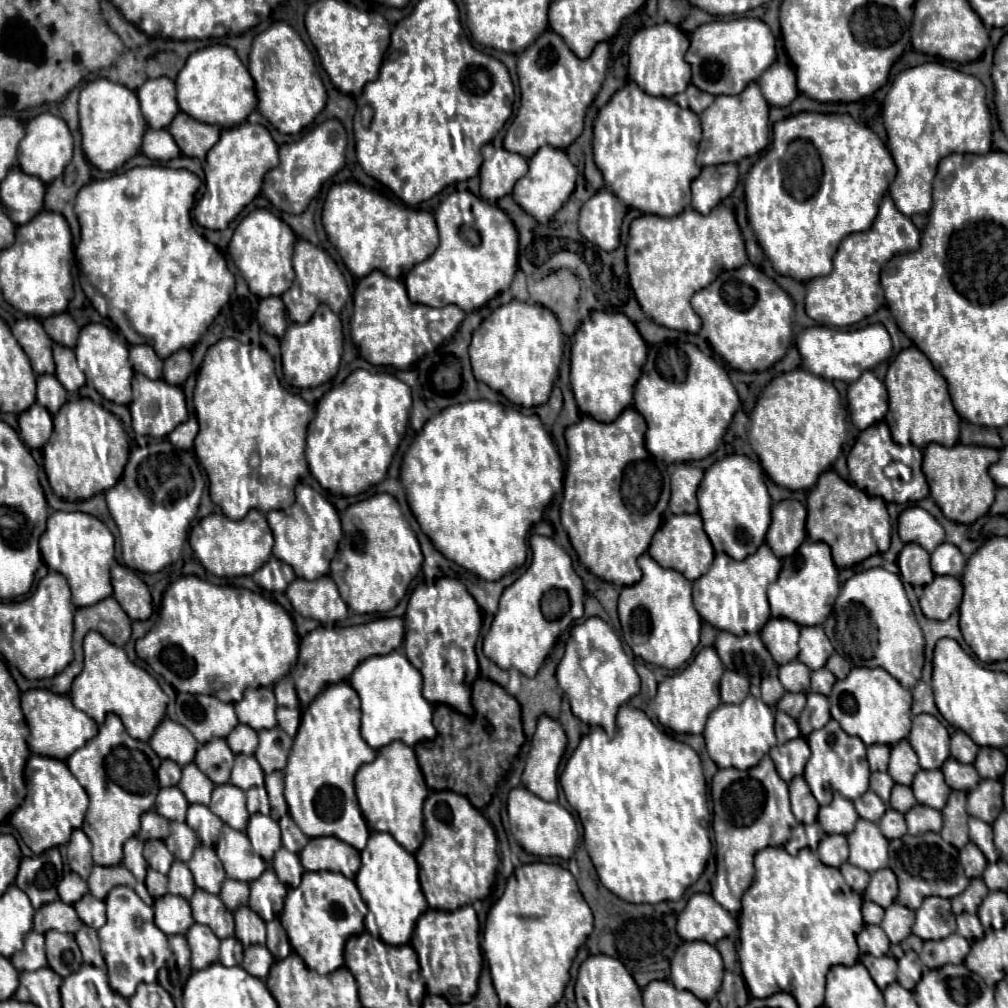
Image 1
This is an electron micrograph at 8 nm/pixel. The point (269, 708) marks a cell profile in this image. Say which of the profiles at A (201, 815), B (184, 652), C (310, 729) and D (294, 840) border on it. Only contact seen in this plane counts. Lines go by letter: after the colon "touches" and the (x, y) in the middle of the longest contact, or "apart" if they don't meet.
A: apart
B: touches (252, 688)
C: apart
D: apart

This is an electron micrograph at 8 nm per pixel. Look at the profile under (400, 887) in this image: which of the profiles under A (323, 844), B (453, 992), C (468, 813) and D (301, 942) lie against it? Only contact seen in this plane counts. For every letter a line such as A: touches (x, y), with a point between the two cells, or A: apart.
A: touches (360, 865)
B: touches (415, 926)
C: touches (420, 882)
D: touches (362, 901)

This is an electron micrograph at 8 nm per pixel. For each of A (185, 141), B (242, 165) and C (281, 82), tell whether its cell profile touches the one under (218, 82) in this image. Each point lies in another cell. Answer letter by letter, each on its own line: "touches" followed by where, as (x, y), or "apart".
A: touches (200, 121)
B: touches (233, 125)
C: touches (254, 83)

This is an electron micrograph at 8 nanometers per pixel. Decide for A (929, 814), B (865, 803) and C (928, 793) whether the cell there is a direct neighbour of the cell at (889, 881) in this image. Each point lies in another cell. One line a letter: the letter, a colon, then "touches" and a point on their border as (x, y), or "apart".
A: apart
B: apart
C: apart

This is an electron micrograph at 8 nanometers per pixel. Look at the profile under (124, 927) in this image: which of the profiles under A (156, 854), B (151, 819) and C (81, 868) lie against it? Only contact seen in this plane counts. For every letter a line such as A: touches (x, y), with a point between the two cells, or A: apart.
A: apart
B: apart
C: apart

